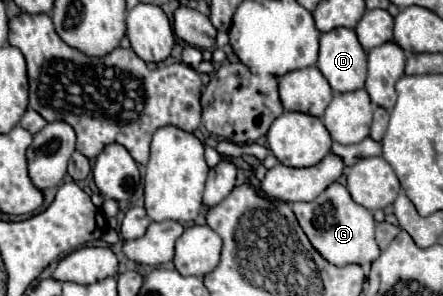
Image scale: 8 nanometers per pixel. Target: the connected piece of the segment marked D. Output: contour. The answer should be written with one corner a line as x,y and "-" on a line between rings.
335,28
321,34
317,68
335,92
363,88
367,76
367,52
359,44
355,30

